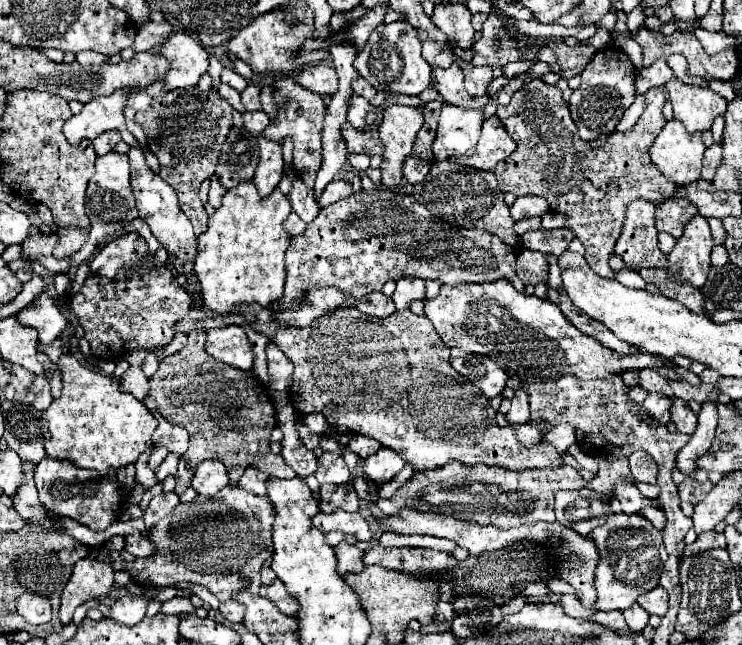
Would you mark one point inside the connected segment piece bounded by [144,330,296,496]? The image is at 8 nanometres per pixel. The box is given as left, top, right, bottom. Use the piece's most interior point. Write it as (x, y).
(229, 414)

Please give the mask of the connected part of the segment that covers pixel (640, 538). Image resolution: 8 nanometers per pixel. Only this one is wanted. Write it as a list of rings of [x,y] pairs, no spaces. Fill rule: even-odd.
[[[612,514],[602,526],[590,532],[590,540],[596,544],[600,560],[594,572],[596,602],[592,610],[626,610],[640,594],[652,590],[658,582],[658,574],[652,574],[652,550],[664,550],[662,532],[640,514]]]

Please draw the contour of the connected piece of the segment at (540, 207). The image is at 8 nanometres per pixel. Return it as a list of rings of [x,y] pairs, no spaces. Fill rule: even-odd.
[[[526,196],[526,198],[518,198],[514,202],[514,206],[510,208],[510,214],[512,218],[518,222],[518,220],[524,220],[524,218],[532,218],[532,216],[544,216],[550,212],[550,206],[544,198],[538,198],[538,196]]]

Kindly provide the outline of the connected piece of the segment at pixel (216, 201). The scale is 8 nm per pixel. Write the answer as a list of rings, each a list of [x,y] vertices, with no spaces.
[[[210,178],[210,180],[212,180],[212,186],[210,186],[210,204],[212,204],[212,208],[220,208],[222,196],[226,194],[226,190],[218,184],[216,178]]]

